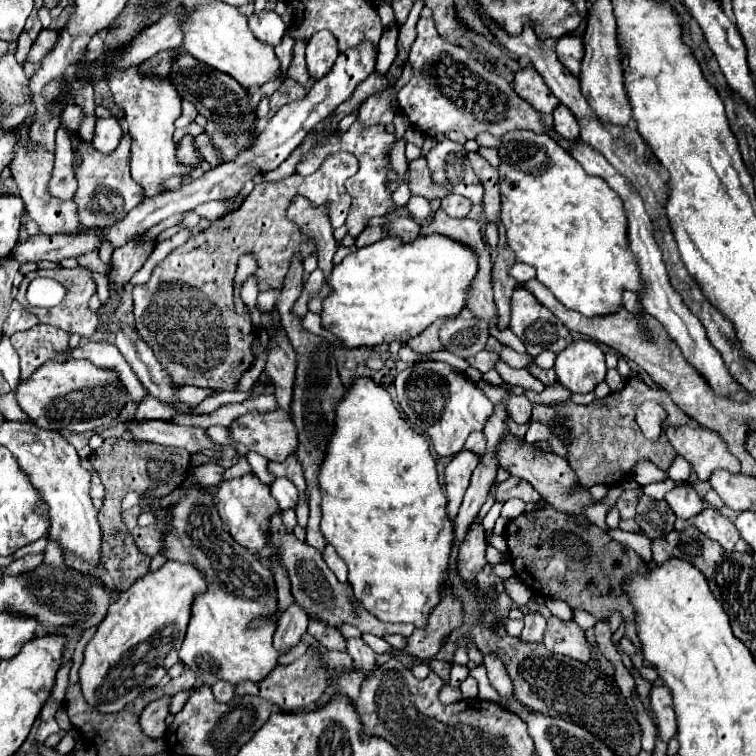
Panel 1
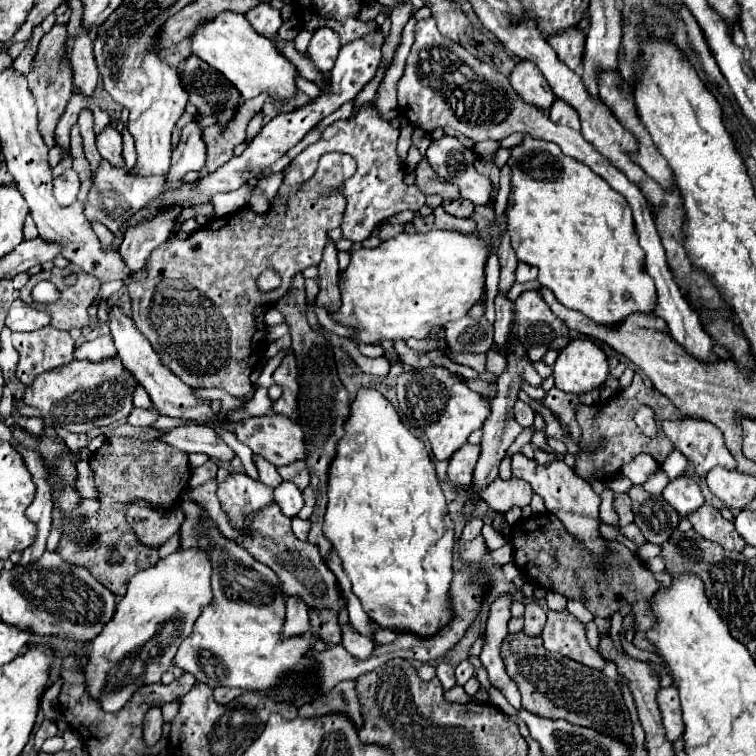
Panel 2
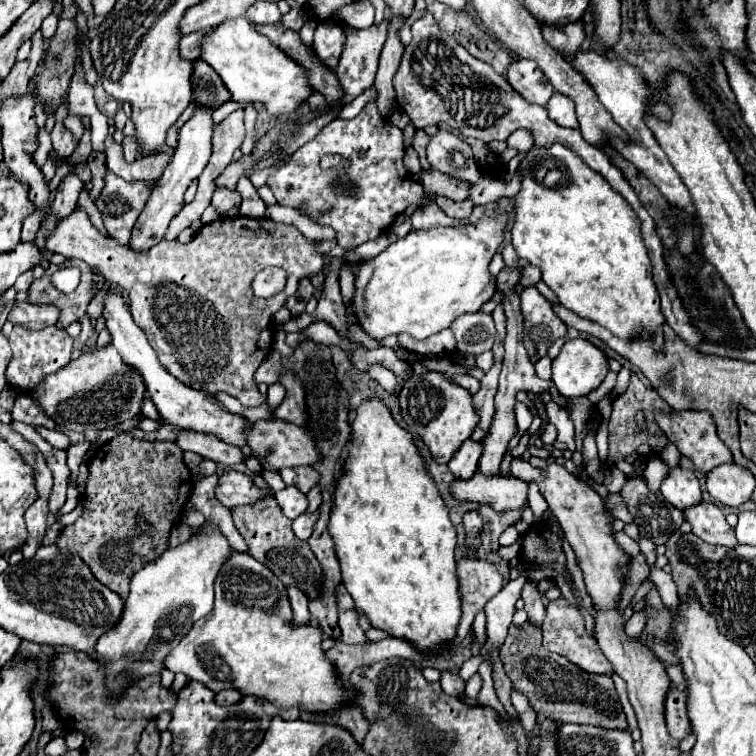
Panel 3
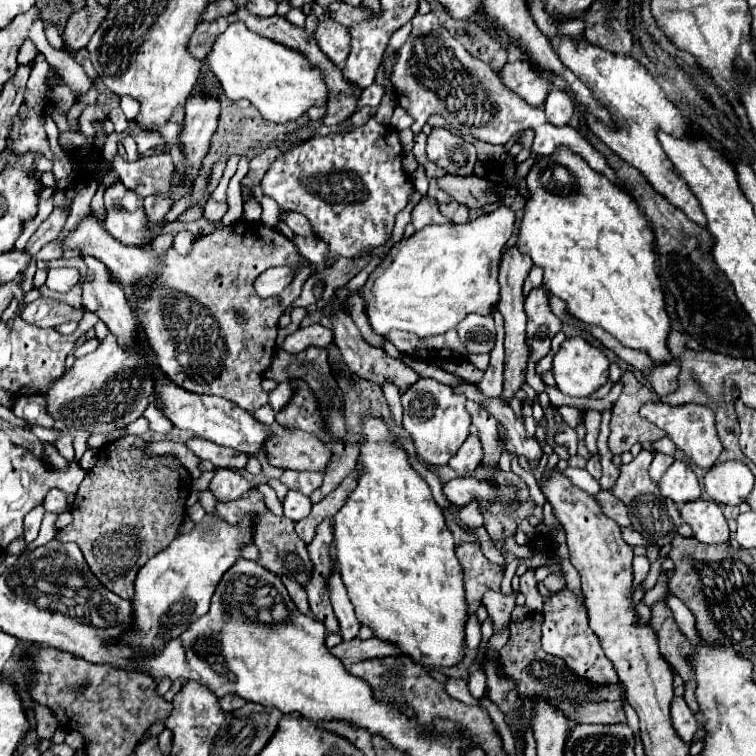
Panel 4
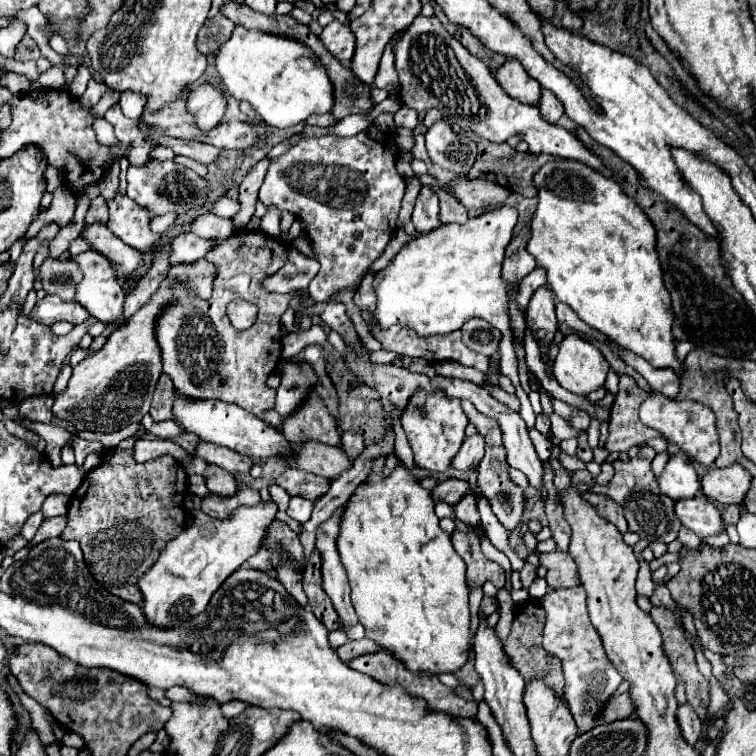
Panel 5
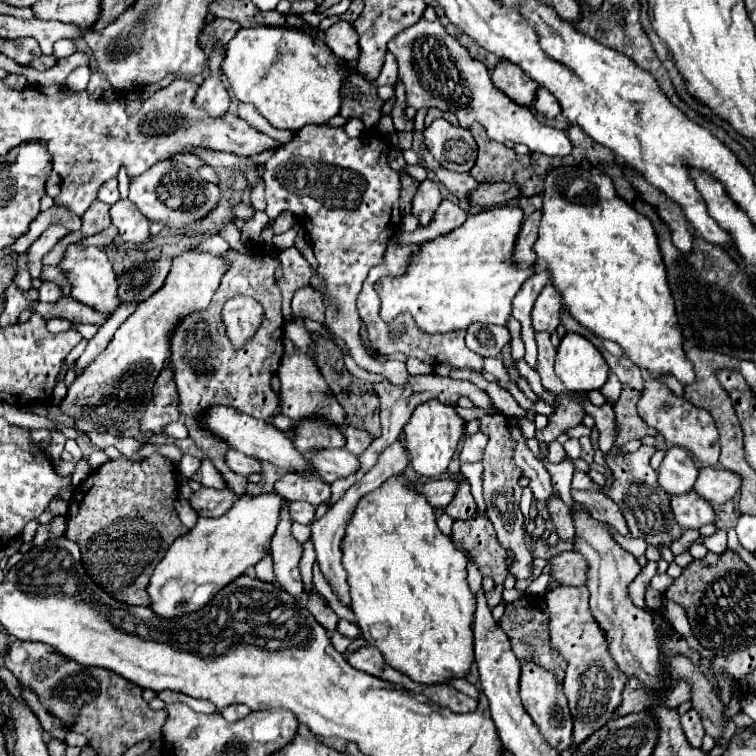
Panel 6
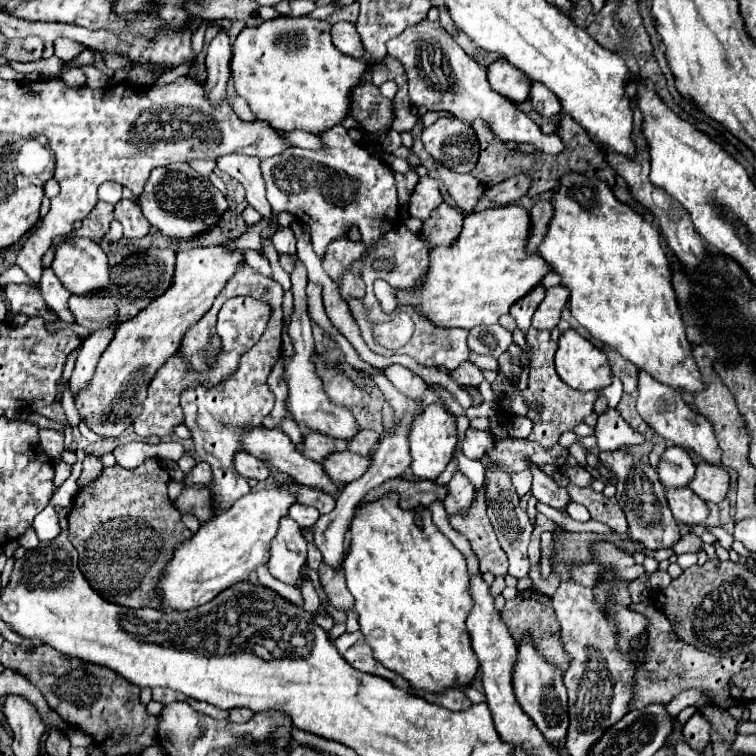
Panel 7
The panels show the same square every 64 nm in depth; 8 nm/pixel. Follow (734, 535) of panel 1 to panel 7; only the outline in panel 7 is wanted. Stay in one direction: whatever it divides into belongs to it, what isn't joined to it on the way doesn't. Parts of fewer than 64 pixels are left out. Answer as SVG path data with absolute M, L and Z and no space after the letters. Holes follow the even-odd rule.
M672 488L666 492L672 514L680 526L694 526L708 518L708 504L690 488Z

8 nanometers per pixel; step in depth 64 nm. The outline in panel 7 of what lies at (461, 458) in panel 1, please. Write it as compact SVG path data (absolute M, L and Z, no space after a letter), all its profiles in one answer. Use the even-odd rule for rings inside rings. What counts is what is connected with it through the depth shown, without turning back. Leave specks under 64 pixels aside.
M466 430L466 440L464 440L464 456L470 460L480 460L484 456L484 452L488 450L488 446L492 446L492 438L488 432L484 430Z

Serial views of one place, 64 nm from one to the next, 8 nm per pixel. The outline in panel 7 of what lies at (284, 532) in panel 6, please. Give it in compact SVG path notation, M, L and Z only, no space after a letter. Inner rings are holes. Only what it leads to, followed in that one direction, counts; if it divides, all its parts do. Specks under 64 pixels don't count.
M282 518L278 534L270 542L268 570L274 578L288 586L298 586L300 568L306 562L306 540L300 534L300 526L290 518Z

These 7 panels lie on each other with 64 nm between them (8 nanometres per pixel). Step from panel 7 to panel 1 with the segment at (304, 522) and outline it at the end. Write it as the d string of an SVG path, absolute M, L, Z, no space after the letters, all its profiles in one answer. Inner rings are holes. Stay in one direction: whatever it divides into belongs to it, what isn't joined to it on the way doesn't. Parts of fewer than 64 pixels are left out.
M276 478L270 484L270 492L272 496L278 500L280 508L296 508L298 506L298 492L296 486L288 480L288 478Z

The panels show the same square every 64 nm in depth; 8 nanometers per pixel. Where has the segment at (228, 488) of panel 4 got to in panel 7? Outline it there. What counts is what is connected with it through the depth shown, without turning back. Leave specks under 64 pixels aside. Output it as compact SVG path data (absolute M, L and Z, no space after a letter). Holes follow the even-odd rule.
M198 462L198 464L192 468L192 472L188 472L188 474L184 476L184 482L186 482L188 486L194 486L194 484L210 486L210 484L212 484L212 470L210 470L210 466L208 466L206 462Z

